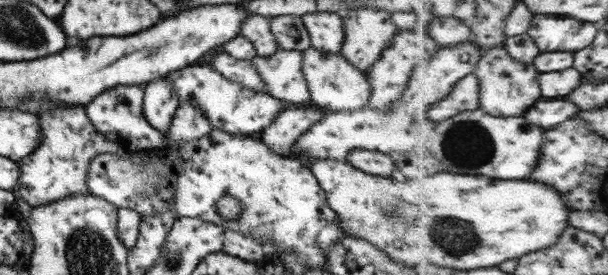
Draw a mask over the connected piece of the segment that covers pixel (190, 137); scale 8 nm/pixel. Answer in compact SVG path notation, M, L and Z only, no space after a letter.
M186 101L184 103L180 102L166 136L167 139L172 139L176 145L181 145L182 143L202 139L213 129L214 127L206 119L204 111L200 111L196 107L196 103Z

